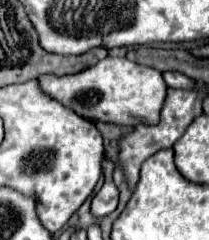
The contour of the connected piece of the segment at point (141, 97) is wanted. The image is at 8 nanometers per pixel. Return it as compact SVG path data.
M105 58L93 68L73 76L41 76L41 88L51 98L57 98L63 106L75 110L83 118L95 118L103 122L115 122L129 126L131 122L157 124L159 112L165 102L167 84L161 72L149 66L135 64L127 58Z

